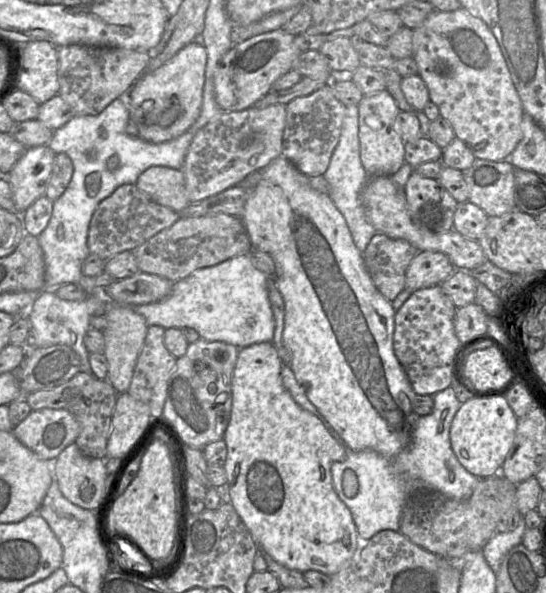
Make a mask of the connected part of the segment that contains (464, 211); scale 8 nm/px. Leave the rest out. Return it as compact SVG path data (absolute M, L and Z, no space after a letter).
M458 203L453 216L453 229L462 236L478 240L488 224L489 216L477 205Z

